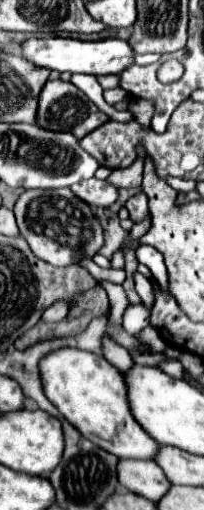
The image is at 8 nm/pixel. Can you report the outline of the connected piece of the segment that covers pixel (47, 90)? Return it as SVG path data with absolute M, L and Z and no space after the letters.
M47 81L41 99L39 99L39 111L37 111L37 125L51 129L51 131L69 131L77 139L85 137L85 133L91 133L99 125L107 123L107 115L101 113L93 101L87 99L85 93L81 93L73 83L69 81Z

